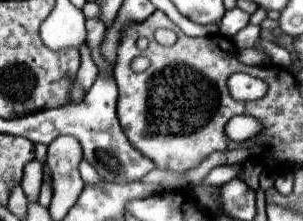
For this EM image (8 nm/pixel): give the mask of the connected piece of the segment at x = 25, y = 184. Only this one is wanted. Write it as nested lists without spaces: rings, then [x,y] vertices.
[[[32,160],[28,166],[24,166],[24,176],[22,176],[22,188],[30,200],[38,200],[40,196],[40,186],[42,186],[42,168],[44,164],[38,160]]]

